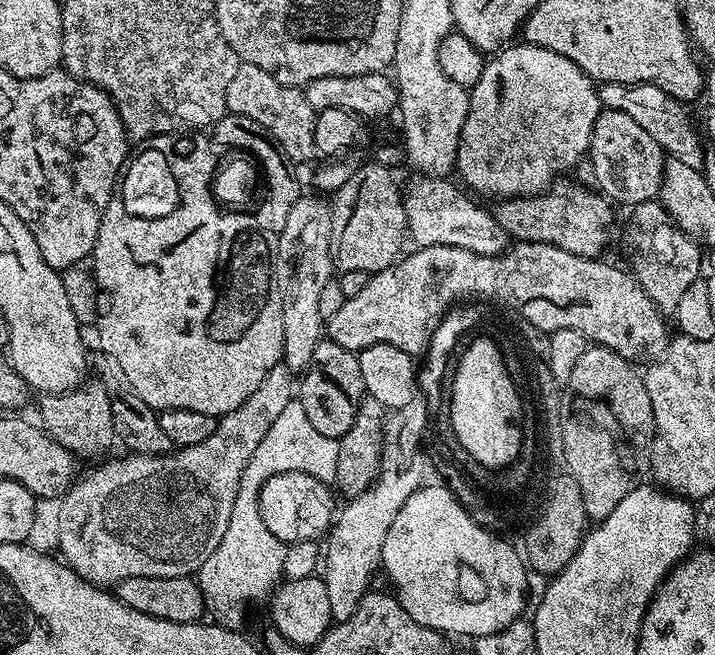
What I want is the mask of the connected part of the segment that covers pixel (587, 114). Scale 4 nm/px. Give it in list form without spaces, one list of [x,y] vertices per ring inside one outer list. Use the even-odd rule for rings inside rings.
[[[523,42],[517,44],[517,48],[508,46],[499,54],[493,55],[491,59],[485,63],[476,85],[470,89],[466,122],[462,126],[460,145],[456,151],[456,163],[454,168],[457,173],[460,171],[460,176],[464,179],[464,181],[462,181],[463,187],[471,190],[473,193],[481,192],[484,196],[496,196],[495,198],[535,196],[537,192],[543,192],[545,188],[551,188],[557,178],[571,173],[568,171],[570,171],[579,160],[583,161],[585,157],[587,157],[590,138],[592,137],[592,127],[598,118],[598,114],[602,111],[597,81],[587,76],[577,64],[570,62],[570,58],[562,58],[562,54],[554,54],[554,50],[546,50],[542,46],[534,46],[533,44]]]

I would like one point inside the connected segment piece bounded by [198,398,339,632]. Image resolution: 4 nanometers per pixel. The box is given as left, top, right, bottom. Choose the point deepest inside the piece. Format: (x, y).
(248, 565)

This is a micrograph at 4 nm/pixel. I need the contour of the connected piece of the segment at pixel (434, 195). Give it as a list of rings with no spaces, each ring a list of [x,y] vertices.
[[[421,175],[403,193],[404,209],[408,219],[407,235],[416,248],[426,246],[458,246],[462,250],[474,250],[474,254],[499,256],[509,247],[510,237],[496,221],[495,215],[480,204],[475,204],[463,187],[451,184],[451,179]]]

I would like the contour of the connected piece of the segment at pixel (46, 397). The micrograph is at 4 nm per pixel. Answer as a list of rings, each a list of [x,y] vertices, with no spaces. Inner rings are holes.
[[[85,382],[68,392],[44,394],[40,399],[39,427],[53,436],[66,450],[75,452],[77,457],[96,456],[114,444],[111,424],[110,398],[97,382]]]

